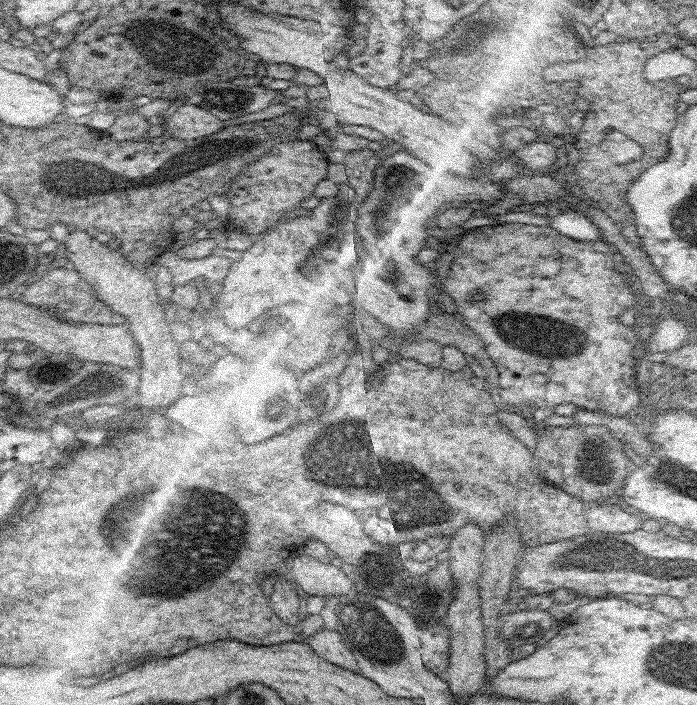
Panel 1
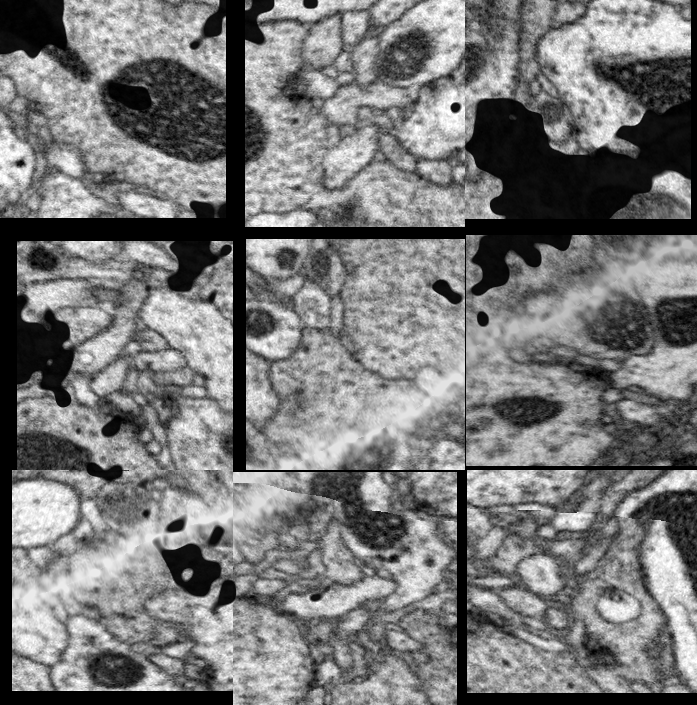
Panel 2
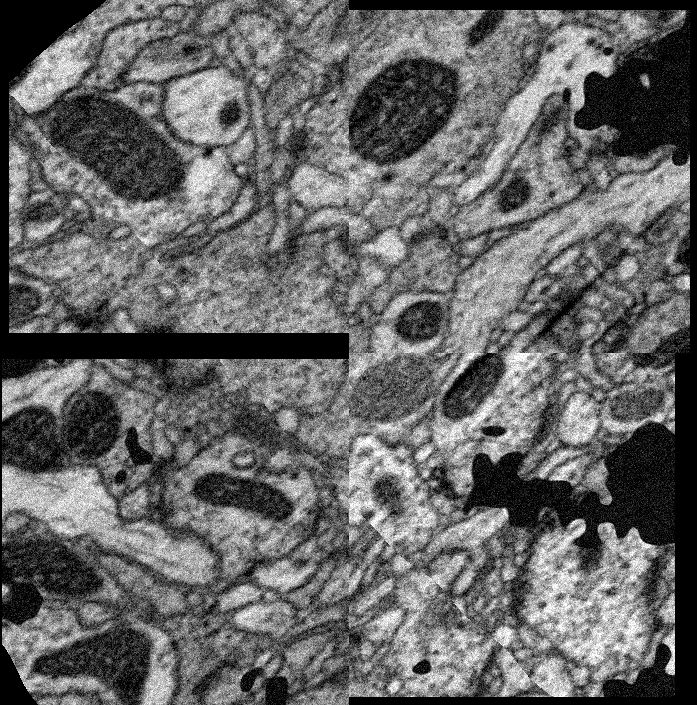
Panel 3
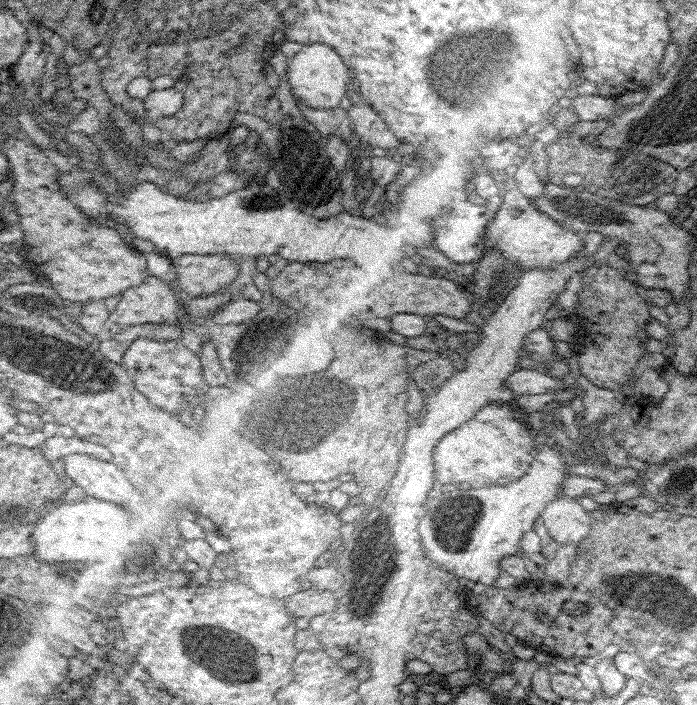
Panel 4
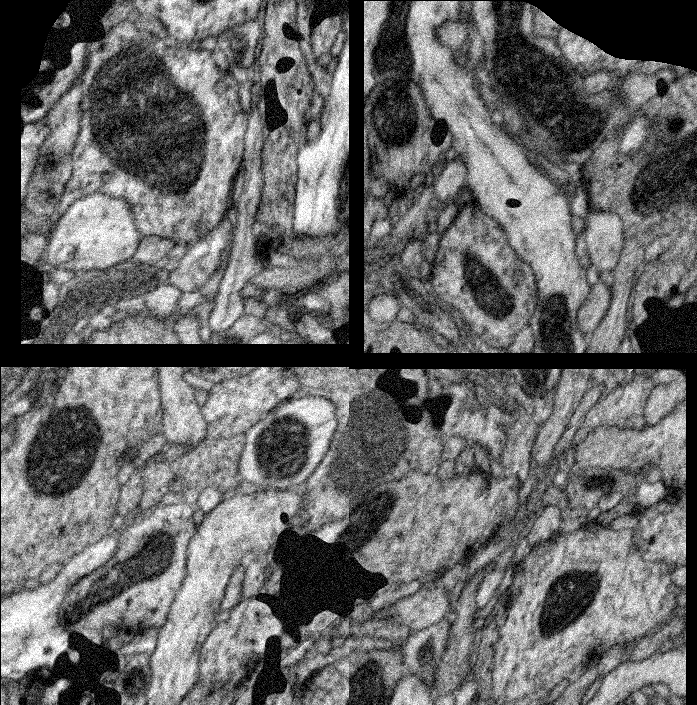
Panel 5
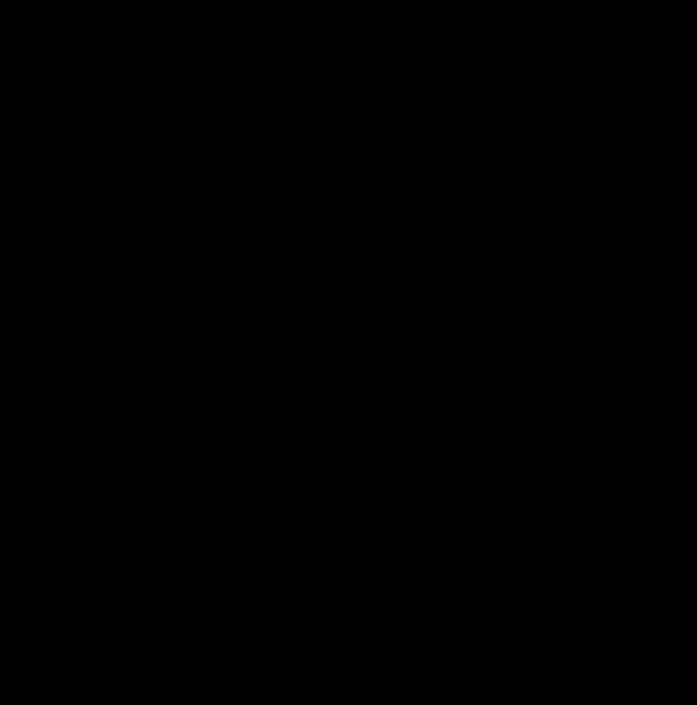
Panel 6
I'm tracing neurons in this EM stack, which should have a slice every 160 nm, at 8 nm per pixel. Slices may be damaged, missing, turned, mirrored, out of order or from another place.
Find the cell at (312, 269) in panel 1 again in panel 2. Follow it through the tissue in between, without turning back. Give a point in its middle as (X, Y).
(206, 340)

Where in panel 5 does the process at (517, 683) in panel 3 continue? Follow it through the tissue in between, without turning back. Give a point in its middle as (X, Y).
(677, 538)

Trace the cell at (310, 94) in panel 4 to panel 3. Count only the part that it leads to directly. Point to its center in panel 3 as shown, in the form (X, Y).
(209, 107)

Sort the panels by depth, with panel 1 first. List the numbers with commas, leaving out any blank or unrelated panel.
1, 2, 3, 5, 4

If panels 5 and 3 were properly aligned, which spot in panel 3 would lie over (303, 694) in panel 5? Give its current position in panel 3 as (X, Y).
(679, 288)

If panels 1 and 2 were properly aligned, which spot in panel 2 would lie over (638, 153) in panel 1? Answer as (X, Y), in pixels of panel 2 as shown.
(637, 609)

